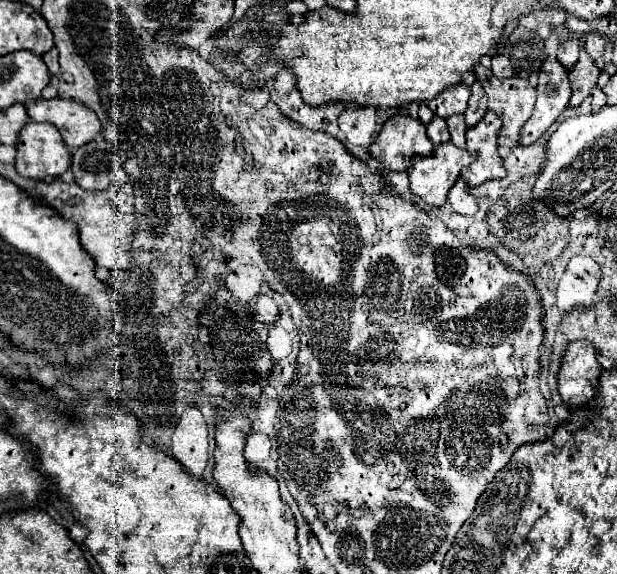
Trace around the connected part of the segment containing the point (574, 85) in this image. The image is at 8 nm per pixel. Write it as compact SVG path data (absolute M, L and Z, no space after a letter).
M581 39L581 57L579 57L577 65L569 71L569 81L571 81L571 89L573 89L569 107L577 107L585 97L591 95L591 89L597 85L599 75L601 75L601 69L595 65L593 59L589 59L587 51L583 49L583 39Z

